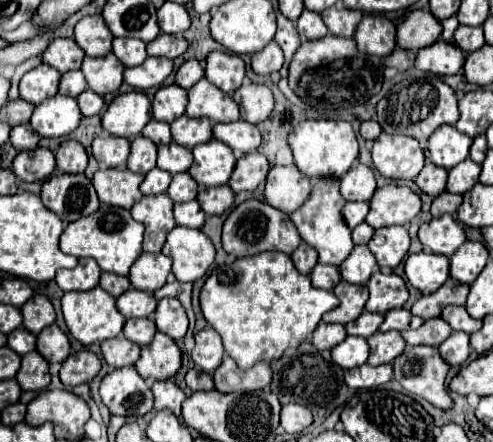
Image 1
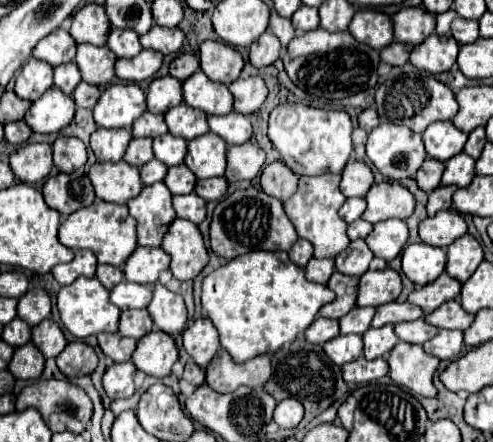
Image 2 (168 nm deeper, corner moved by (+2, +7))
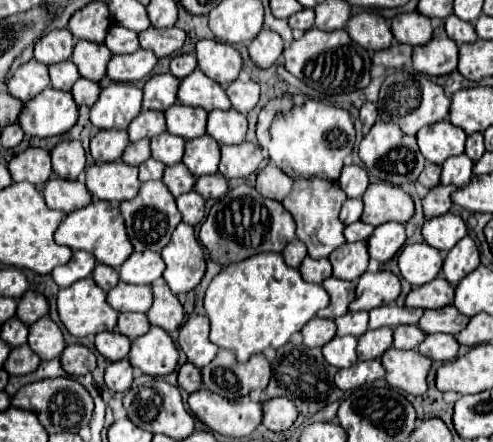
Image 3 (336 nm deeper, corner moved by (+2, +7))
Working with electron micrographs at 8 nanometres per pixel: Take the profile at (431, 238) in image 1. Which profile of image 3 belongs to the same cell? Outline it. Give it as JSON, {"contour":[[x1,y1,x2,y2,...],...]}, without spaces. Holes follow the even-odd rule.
{"contour":[[452,212,432,218,432,220,426,220,422,226,424,242,442,252,448,252,466,234,468,234,468,230,466,230,464,220]]}

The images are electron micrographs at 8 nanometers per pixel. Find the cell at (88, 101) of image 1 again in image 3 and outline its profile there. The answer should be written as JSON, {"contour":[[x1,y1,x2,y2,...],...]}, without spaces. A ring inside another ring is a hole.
{"contour":[[80,78,72,86,72,96,74,96,78,106,92,106,98,100,98,96,100,96,100,86,96,82]]}

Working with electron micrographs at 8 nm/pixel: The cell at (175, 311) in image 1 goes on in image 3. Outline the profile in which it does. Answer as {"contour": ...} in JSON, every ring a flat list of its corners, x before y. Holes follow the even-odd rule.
{"contour":[[152,286,154,304,148,310,148,320,152,326,160,326,166,332,172,332,184,322,184,308,180,300,172,294,168,286]]}

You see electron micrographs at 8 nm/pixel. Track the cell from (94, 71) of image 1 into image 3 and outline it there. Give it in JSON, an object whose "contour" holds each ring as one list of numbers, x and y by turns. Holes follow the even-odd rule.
{"contour":[[78,40,74,46,72,62,76,64,82,78,100,82,106,76,106,66,112,58,112,52,106,44,94,44,88,40]]}

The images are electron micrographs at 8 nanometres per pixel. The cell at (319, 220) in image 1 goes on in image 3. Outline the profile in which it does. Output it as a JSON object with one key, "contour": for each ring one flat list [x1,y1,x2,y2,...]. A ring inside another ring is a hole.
{"contour":[[296,178,292,192,282,200,282,206,292,214,296,222,296,236,308,248,308,256,312,258,328,258,332,250,346,242,344,224,338,218,340,206,344,204,346,194,338,186,338,182,324,178]]}

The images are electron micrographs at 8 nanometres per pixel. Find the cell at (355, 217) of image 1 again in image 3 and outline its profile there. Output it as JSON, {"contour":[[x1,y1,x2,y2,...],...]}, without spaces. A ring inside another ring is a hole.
{"contour":[[348,198,342,206,342,212,340,212,340,220,348,226,348,224,354,224,360,220,362,216,362,210,364,210,364,202,362,200,352,200]]}

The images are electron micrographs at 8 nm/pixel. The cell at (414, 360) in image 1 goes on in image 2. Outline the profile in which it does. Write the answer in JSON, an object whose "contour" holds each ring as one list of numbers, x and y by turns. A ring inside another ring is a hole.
{"contour":[[398,342,394,350,390,350,388,366,390,366,390,378,420,396,434,398,436,388,432,384,434,370,438,368,440,360,426,354,422,346,418,344,406,344]]}

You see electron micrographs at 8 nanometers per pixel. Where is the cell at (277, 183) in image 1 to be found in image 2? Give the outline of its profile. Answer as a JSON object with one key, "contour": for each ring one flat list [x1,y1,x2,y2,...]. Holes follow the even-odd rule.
{"contour":[[280,160,268,164,260,176,262,190,280,202,286,202,298,188,298,176]]}

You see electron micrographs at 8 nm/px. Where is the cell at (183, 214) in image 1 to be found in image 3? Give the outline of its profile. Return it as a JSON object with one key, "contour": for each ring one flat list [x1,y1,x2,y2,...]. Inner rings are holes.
{"contour":[[194,190,178,196,178,198,176,198,176,206,178,206,178,210,180,210,180,214,182,214,182,220,184,220,186,224,196,226,196,224,204,218,204,206,206,206,206,202,204,202,204,198,202,198,198,192,194,192]]}

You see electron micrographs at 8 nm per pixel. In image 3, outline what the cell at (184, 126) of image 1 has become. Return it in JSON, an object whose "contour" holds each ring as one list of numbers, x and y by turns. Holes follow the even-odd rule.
{"contour":[[174,104,164,114,166,114,168,132,174,136,182,136,184,140,190,140,190,138,198,138,198,136,206,134,208,114,202,108]]}

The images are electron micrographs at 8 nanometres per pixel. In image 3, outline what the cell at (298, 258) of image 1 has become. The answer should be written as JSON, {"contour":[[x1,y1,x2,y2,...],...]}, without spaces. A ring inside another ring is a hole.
{"contour":[[292,240,292,242,284,248,282,256,284,256,284,260,286,260,288,266,298,268,298,266,302,264,302,260,308,256,308,252,306,252,306,244,300,242,300,240]]}

